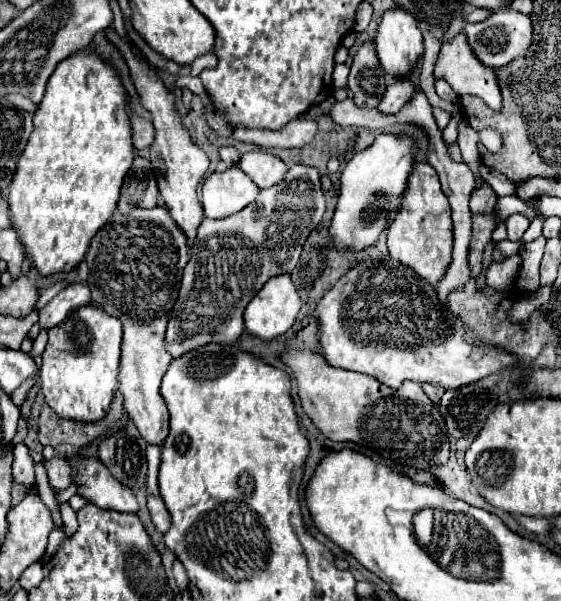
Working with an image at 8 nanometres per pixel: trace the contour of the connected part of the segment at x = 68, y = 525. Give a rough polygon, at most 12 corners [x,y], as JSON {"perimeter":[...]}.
{"perimeter":[[66,502],[60,513],[66,537],[78,528],[77,512]]}

